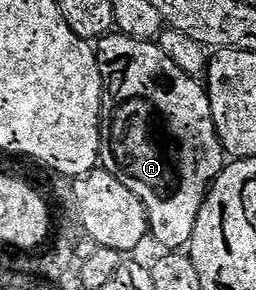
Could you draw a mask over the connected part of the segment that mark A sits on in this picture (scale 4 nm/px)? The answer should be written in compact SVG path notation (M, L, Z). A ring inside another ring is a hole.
M110 35L100 38L96 42L97 62L101 68L101 78L105 81L105 89L107 97L114 101L117 106L113 109L113 130L107 133L107 153L113 156L117 166L115 166L117 177L123 183L123 187L127 187L127 191L131 191L145 205L145 210L149 216L149 228L151 230L152 240L157 240L165 251L181 251L188 246L189 240L193 237L195 231L195 223L199 211L205 202L205 195L209 192L214 181L217 180L221 170L227 164L227 154L225 148L221 146L221 140L217 134L217 128L213 122L211 115L211 103L206 86L200 80L187 75L187 71L180 70L179 67L171 61L157 43L151 41L137 41L134 37L123 37L120 35Z

